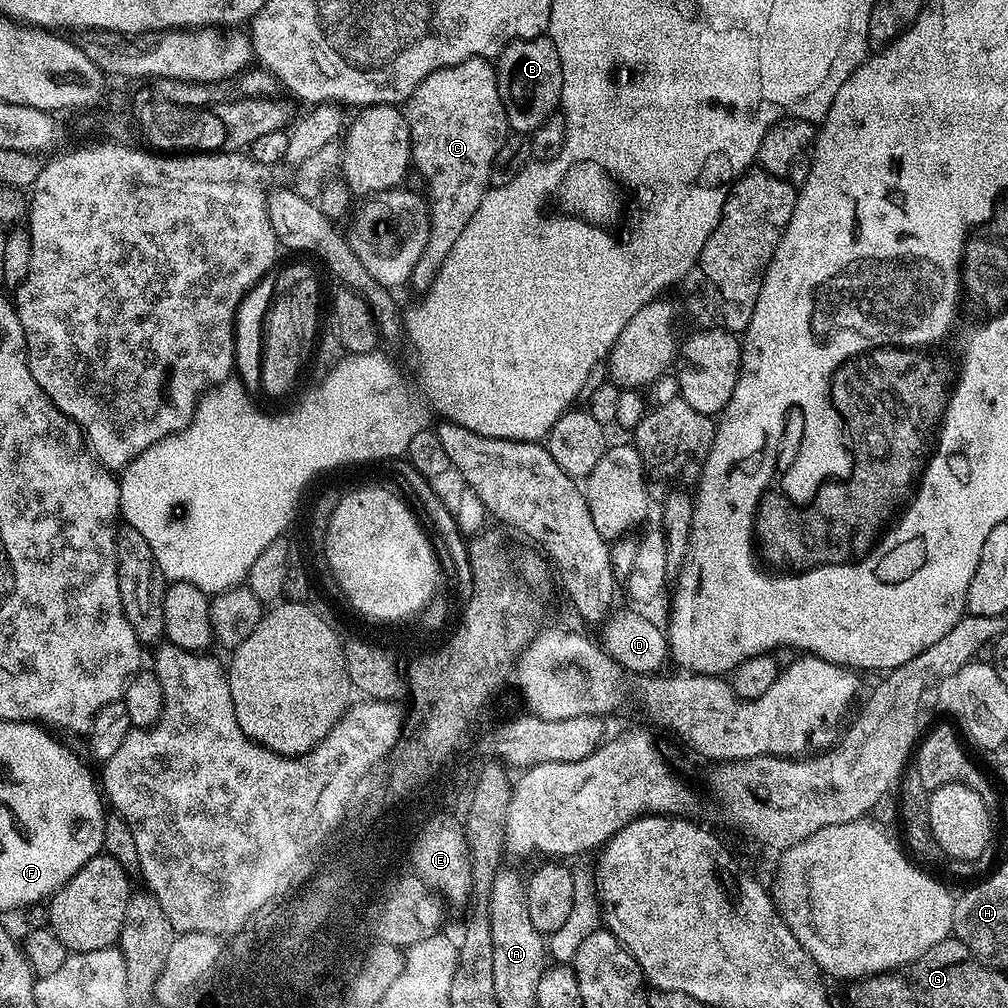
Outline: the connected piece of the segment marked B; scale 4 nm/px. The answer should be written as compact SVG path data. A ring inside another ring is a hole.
M547 35L510 42L500 52L494 67L498 94L504 103L508 127L513 133L531 134L535 128L542 126L542 122L546 122L546 118L550 118L559 109L562 94L562 62L558 50L552 45Z

